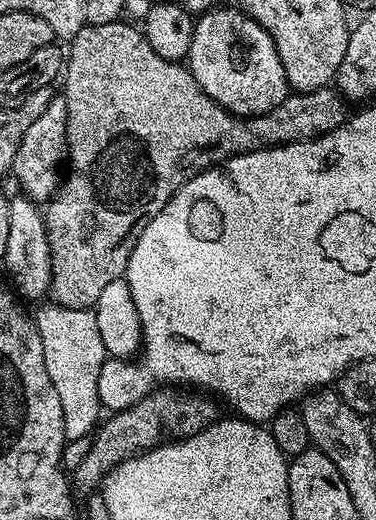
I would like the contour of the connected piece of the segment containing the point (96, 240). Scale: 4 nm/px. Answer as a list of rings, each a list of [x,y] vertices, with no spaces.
[[[98,20],[80,28],[80,32],[76,32],[76,36],[69,39],[68,53],[64,58],[64,77],[61,79],[60,87],[62,86],[63,91],[61,90],[61,93],[65,97],[68,108],[68,124],[66,125],[68,169],[65,171],[57,194],[54,195],[44,210],[50,263],[52,264],[49,297],[57,305],[64,308],[84,308],[85,310],[93,308],[96,300],[100,300],[104,287],[112,284],[112,280],[125,275],[126,265],[132,256],[132,248],[136,248],[136,240],[140,236],[140,232],[144,232],[144,228],[148,228],[152,216],[156,216],[156,212],[160,212],[160,208],[164,208],[164,204],[168,204],[168,200],[172,200],[175,192],[188,180],[195,178],[201,170],[209,170],[210,167],[225,162],[233,154],[247,154],[257,150],[267,150],[273,146],[287,146],[293,142],[307,142],[325,134],[333,134],[336,128],[340,128],[348,121],[348,113],[346,114],[347,99],[343,98],[334,88],[313,90],[303,94],[291,92],[286,95],[283,102],[276,104],[276,108],[272,108],[272,112],[264,112],[255,118],[241,118],[240,115],[228,112],[220,104],[216,104],[216,100],[212,100],[212,96],[208,96],[204,92],[204,88],[200,88],[200,84],[196,84],[192,72],[182,62],[164,60],[164,56],[159,56],[152,49],[152,44],[148,44],[145,34],[137,25],[129,26],[124,21],[103,22]]]

